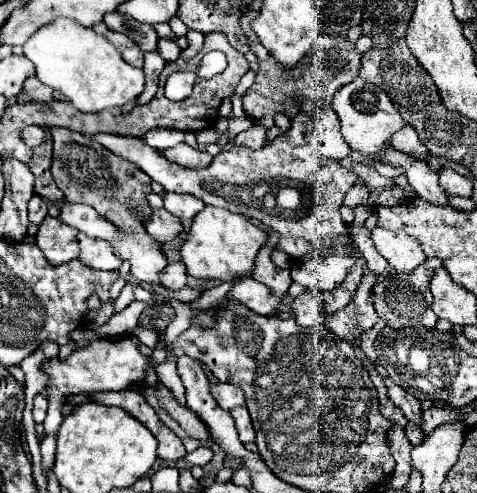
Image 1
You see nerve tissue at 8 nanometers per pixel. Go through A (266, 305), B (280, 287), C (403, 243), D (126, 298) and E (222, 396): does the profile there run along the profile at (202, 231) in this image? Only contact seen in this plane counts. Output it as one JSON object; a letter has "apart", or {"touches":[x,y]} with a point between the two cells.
{"A":{"touches":[242,278]},"B":{"touches":[257,256]},"C":"apart","D":"apart","E":"apart"}

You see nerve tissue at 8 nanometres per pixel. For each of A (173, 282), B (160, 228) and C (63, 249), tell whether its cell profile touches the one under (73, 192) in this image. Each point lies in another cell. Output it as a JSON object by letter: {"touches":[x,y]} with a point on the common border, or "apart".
{"A":{"touches":[161,272]},"B":{"touches":[148,232]},"C":"apart"}

